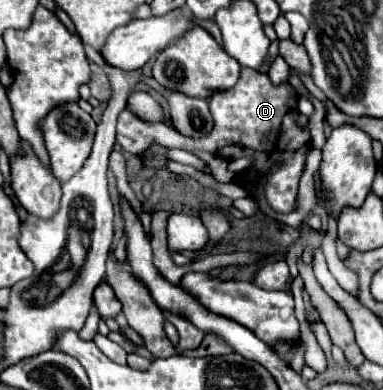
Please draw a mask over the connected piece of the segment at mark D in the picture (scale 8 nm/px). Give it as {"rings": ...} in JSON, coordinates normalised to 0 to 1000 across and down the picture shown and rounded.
{"rings":[[[629,177],[629,197],[614,223],[593,233],[572,233],[551,249],[546,274],[561,305],[561,326],[540,351],[493,356],[467,346],[452,326],[431,315],[363,315],[342,285],[316,285],[305,310],[305,367],[321,387],[363,397],[394,367],[420,367],[426,377],[462,377],[483,387],[540,387],[567,403],[603,408],[655,408],[655,428],[624,444],[619,469],[645,490],[645,505],[676,515],[676,449],[692,454],[687,500],[697,526],[723,546],[755,546],[770,526],[775,469],[796,438],[802,392],[812,387],[812,341],[807,321],[781,321],[781,279],[775,259],[765,259],[770,228],[755,208],[713,218],[697,187],[671,177]]]}

